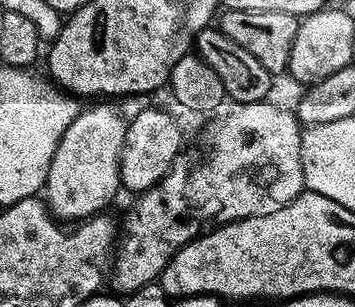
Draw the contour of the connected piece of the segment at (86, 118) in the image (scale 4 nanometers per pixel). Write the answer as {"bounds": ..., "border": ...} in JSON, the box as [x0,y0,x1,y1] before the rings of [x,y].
{"bounds":[44,100,127,224],"border":[[[102,100],[99,106],[90,106],[83,109],[64,132],[58,142],[58,148],[48,168],[46,185],[44,187],[44,201],[50,207],[53,217],[62,224],[77,224],[94,217],[95,214],[105,211],[106,205],[113,200],[122,190],[120,180],[120,158],[124,152],[126,139],[127,115],[122,115],[114,106],[109,106],[109,101]]]}

